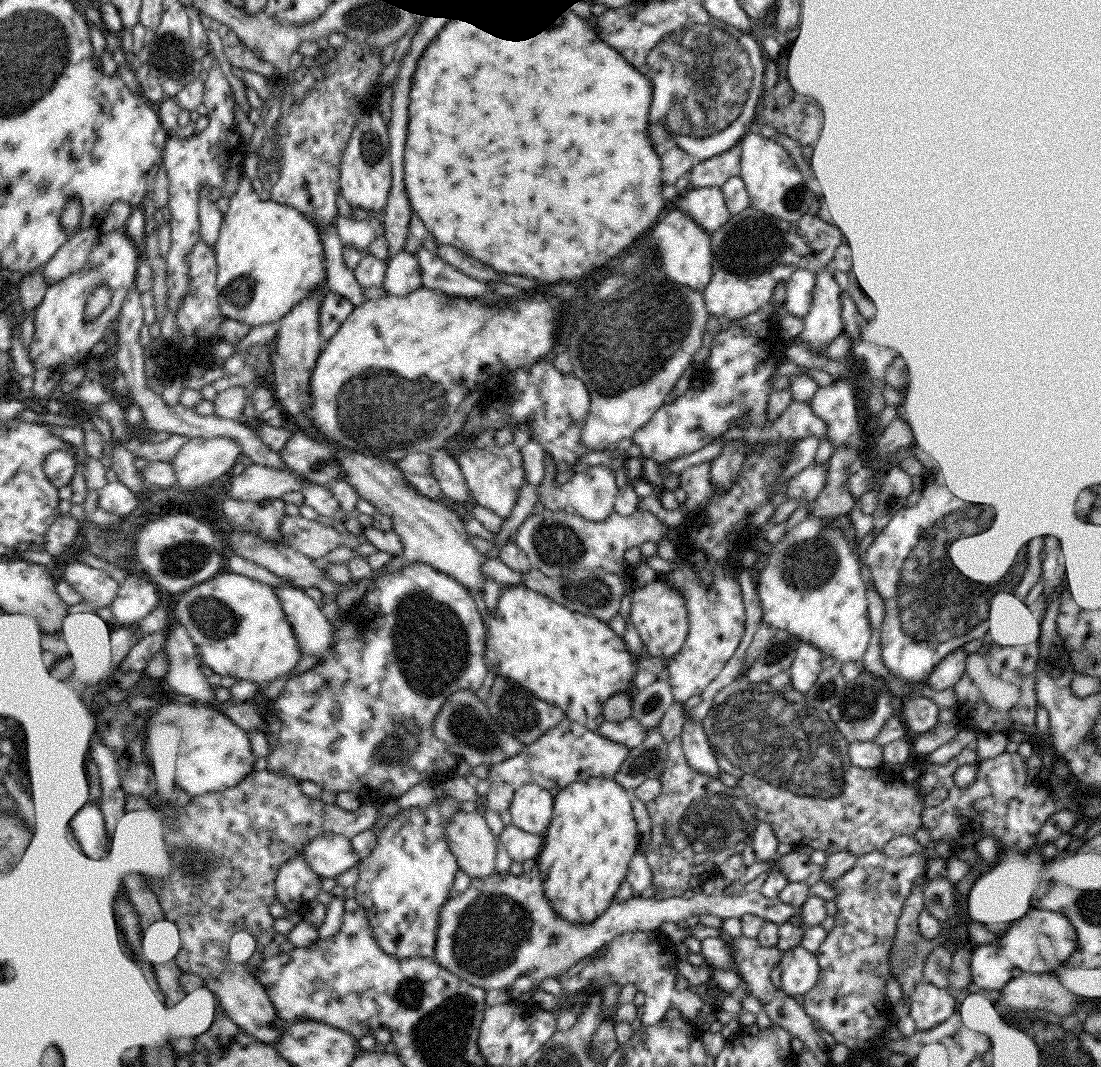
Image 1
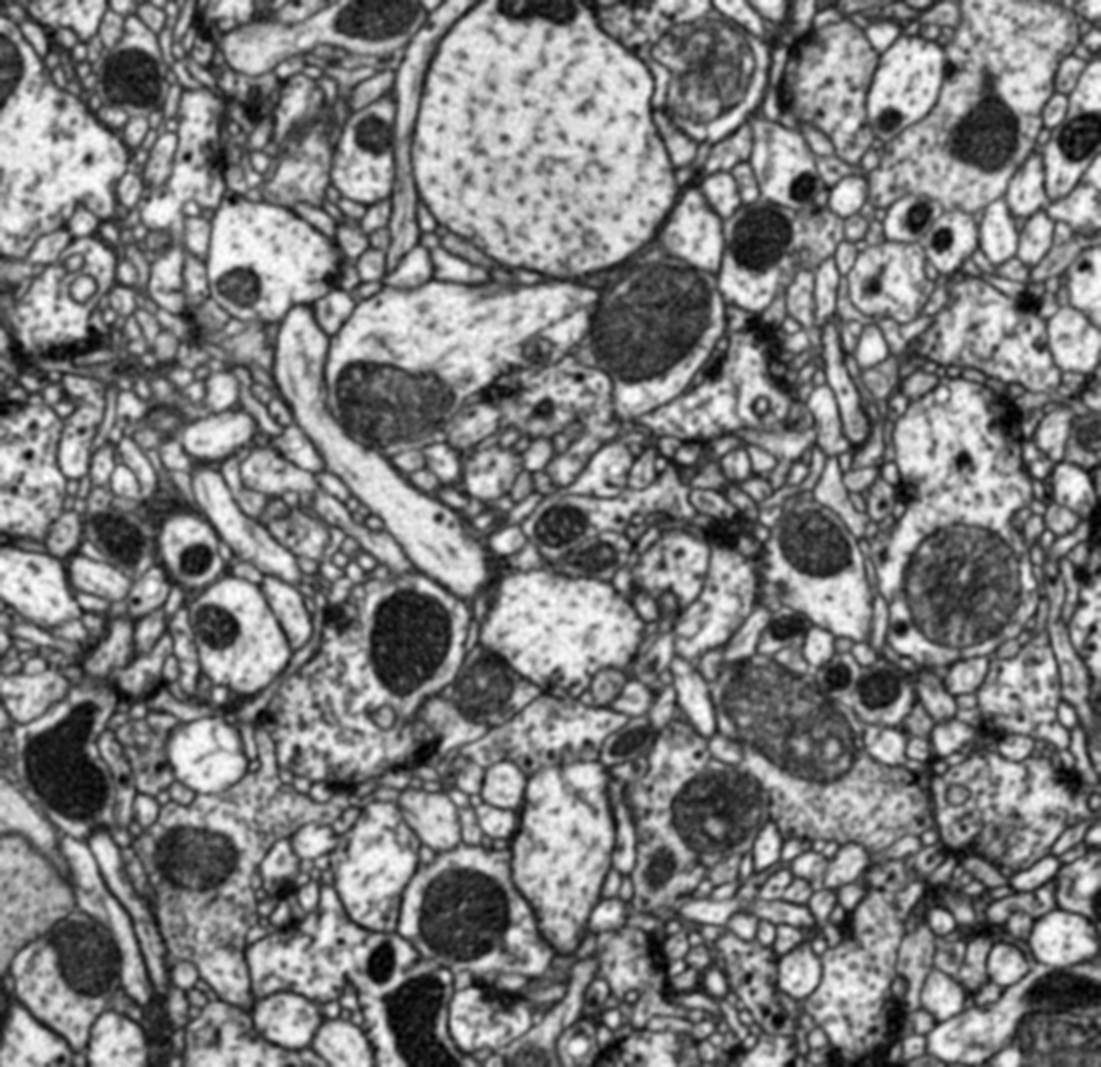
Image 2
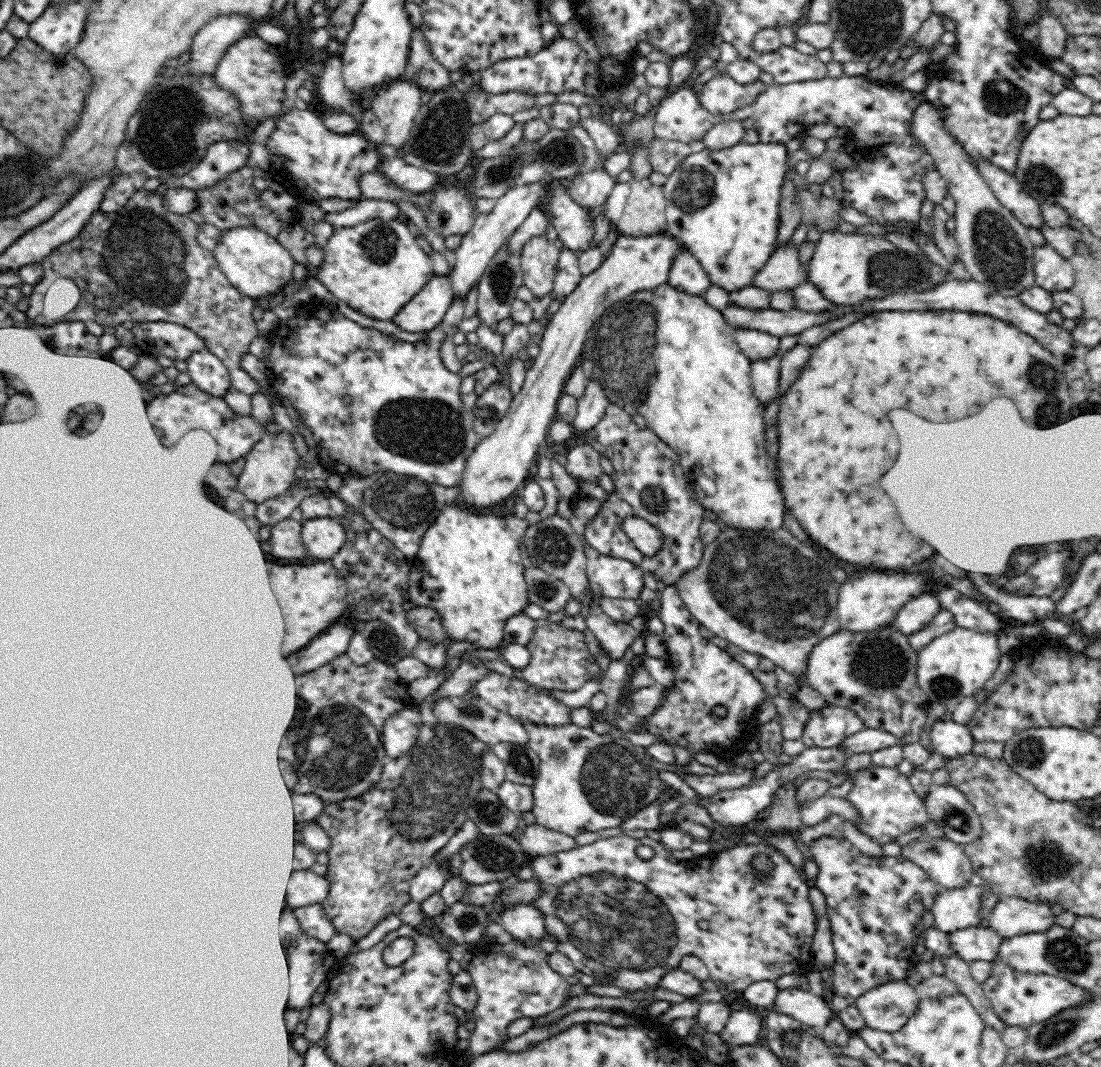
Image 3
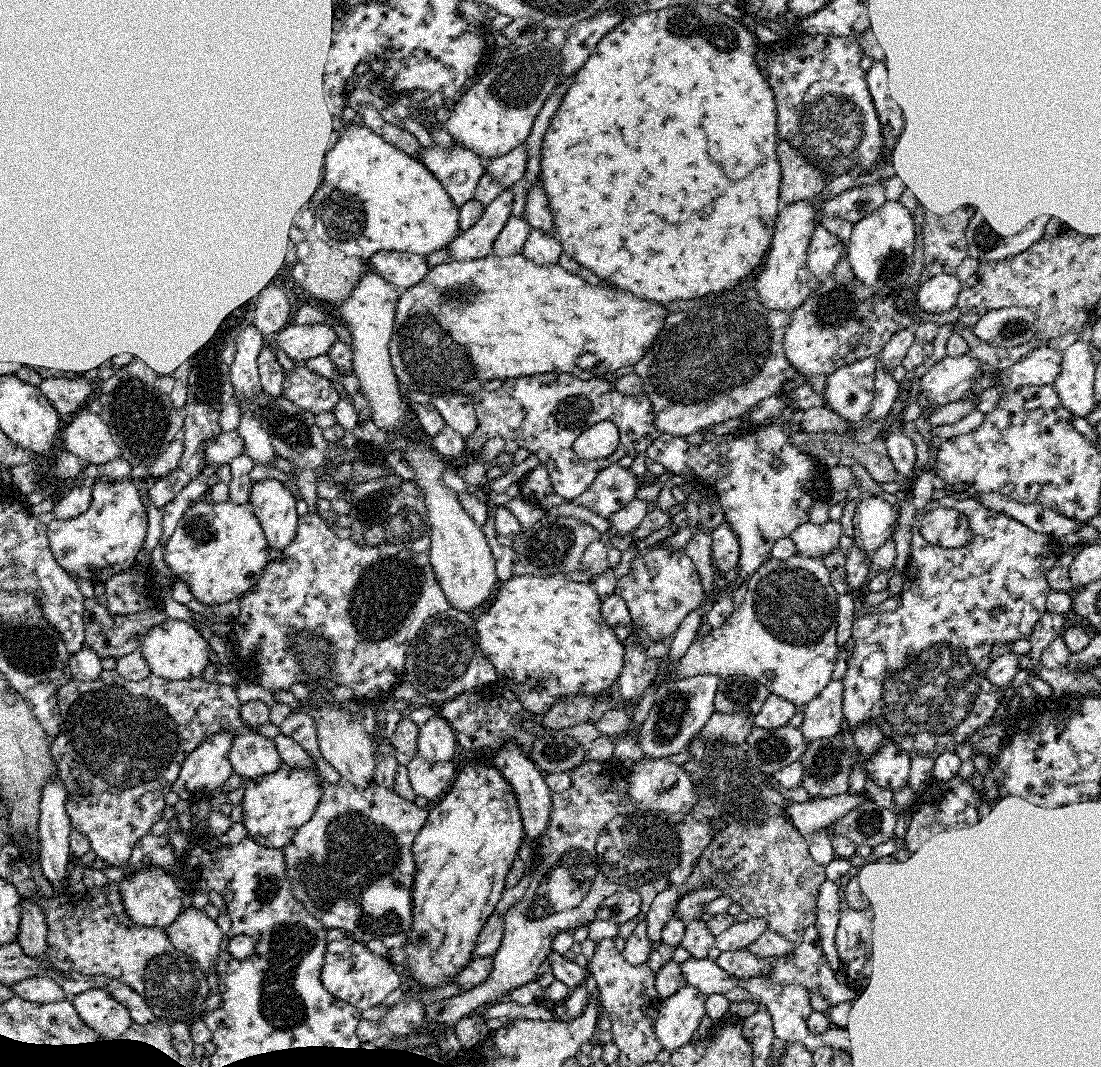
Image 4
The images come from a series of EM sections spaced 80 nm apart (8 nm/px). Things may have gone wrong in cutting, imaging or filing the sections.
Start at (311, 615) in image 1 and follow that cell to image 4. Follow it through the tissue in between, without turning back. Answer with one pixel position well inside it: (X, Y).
(270, 501)

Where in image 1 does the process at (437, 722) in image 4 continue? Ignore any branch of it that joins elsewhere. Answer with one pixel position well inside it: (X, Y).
(531, 808)

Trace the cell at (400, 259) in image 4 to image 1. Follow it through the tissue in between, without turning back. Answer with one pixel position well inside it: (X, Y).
(334, 310)

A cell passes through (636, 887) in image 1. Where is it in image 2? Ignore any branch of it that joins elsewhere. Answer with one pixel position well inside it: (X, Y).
(623, 857)

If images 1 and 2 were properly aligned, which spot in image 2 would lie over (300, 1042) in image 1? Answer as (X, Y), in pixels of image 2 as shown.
(276, 1021)

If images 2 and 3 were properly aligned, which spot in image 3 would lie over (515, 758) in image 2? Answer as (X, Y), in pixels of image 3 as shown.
(345, 546)

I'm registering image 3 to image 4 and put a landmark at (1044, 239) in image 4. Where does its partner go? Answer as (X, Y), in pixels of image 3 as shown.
(1057, 805)

